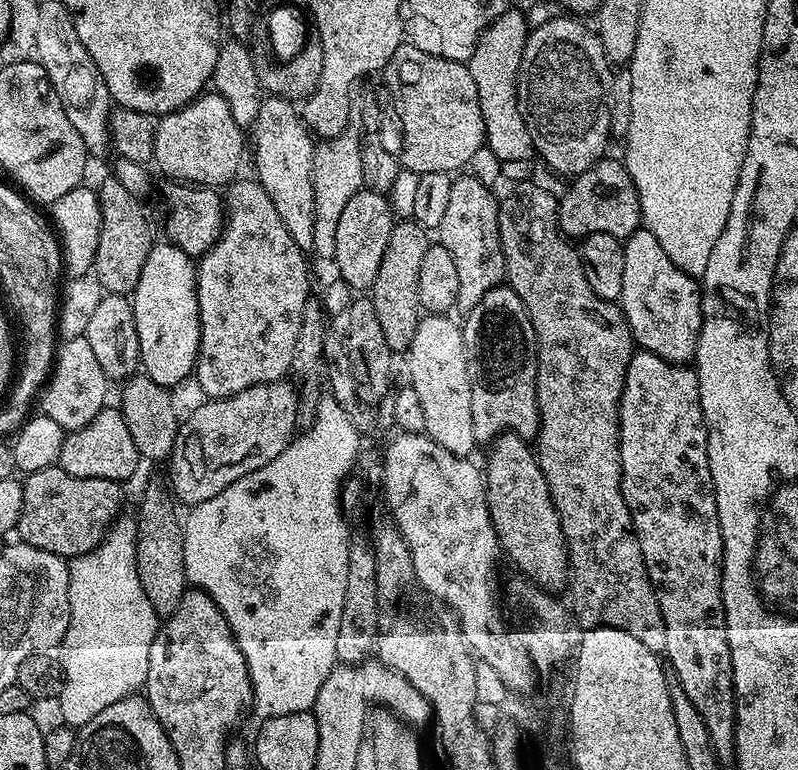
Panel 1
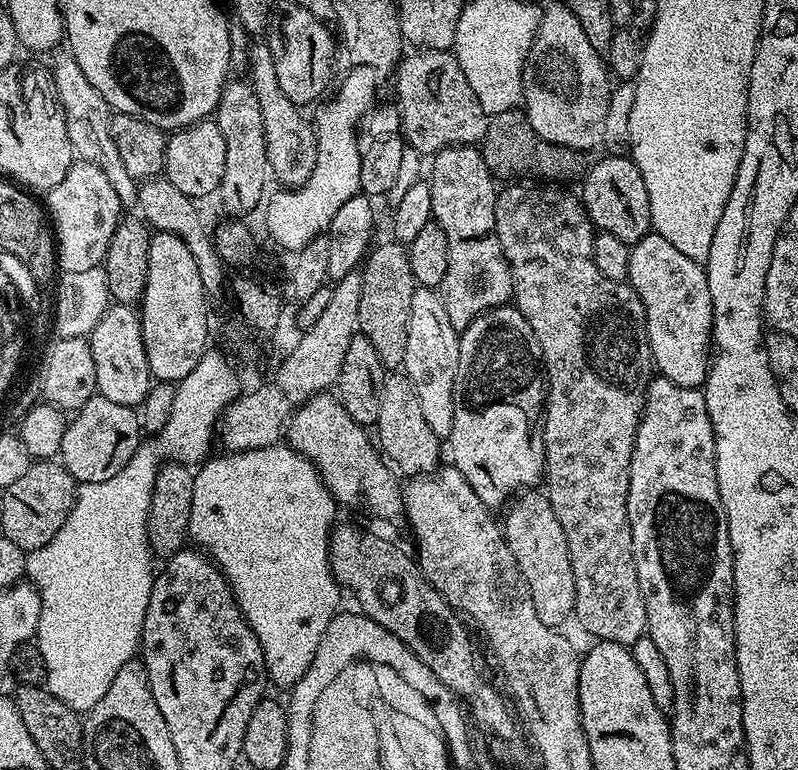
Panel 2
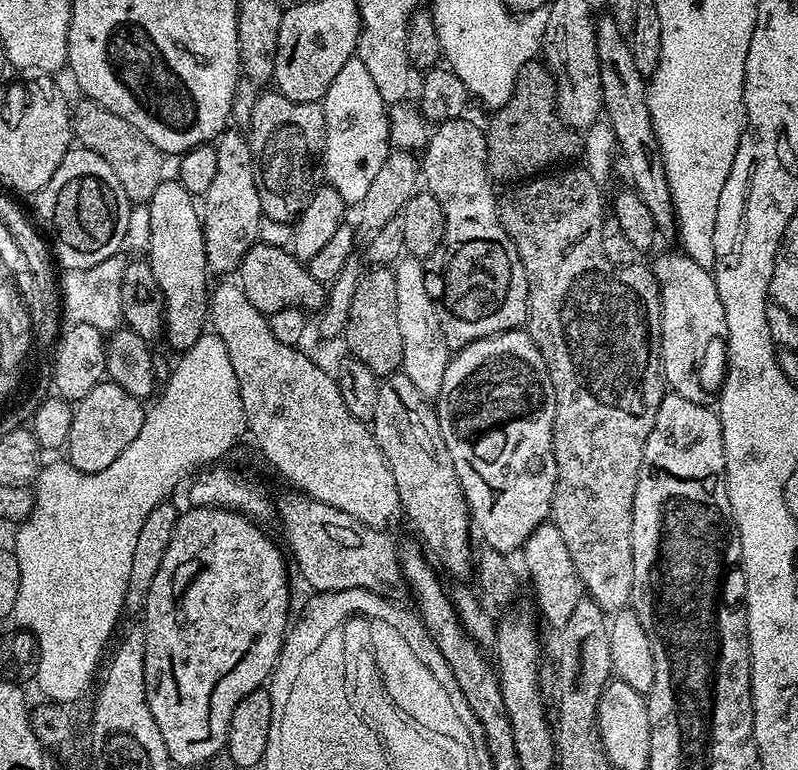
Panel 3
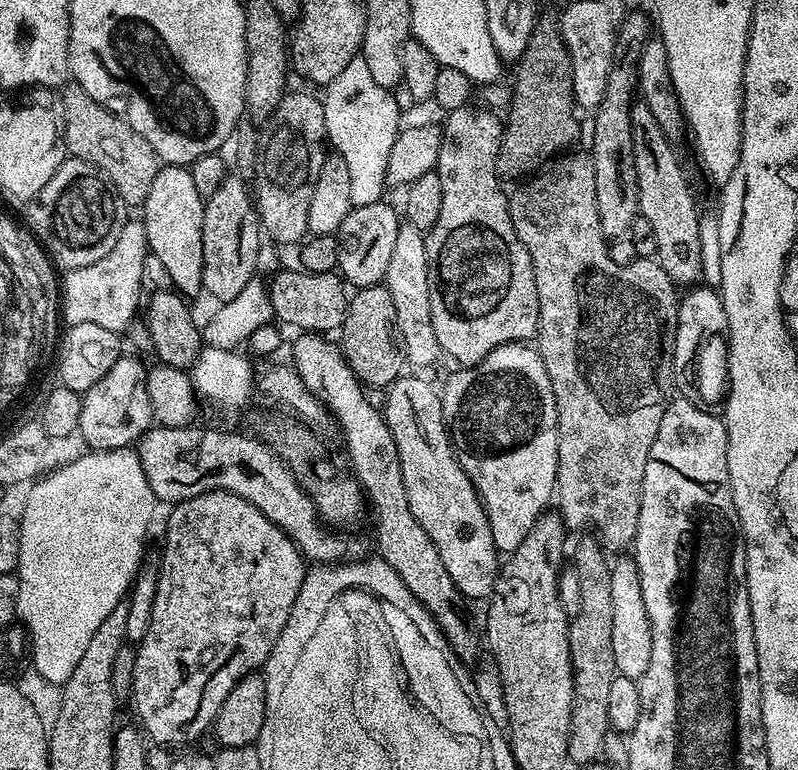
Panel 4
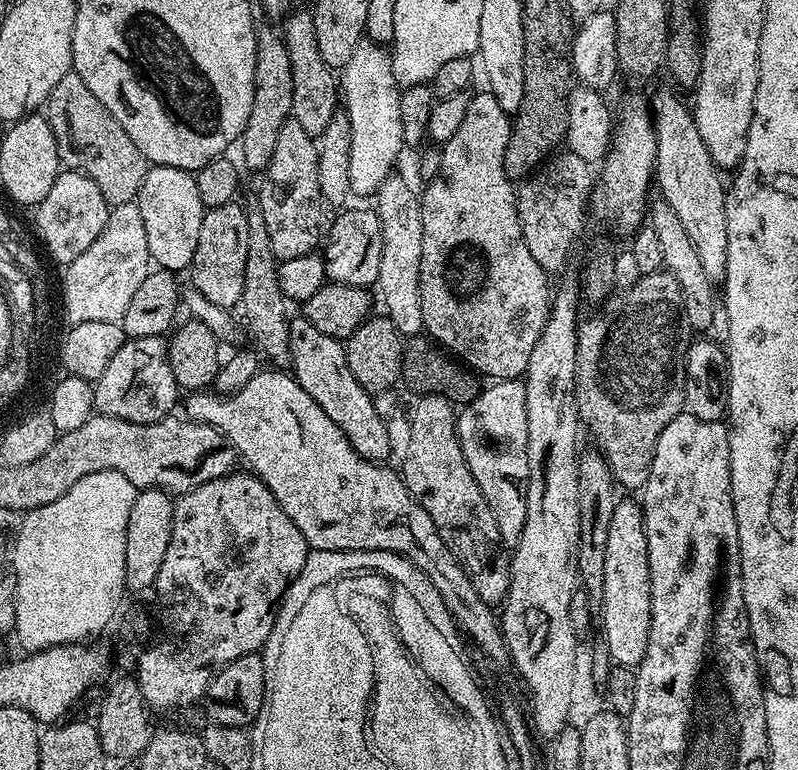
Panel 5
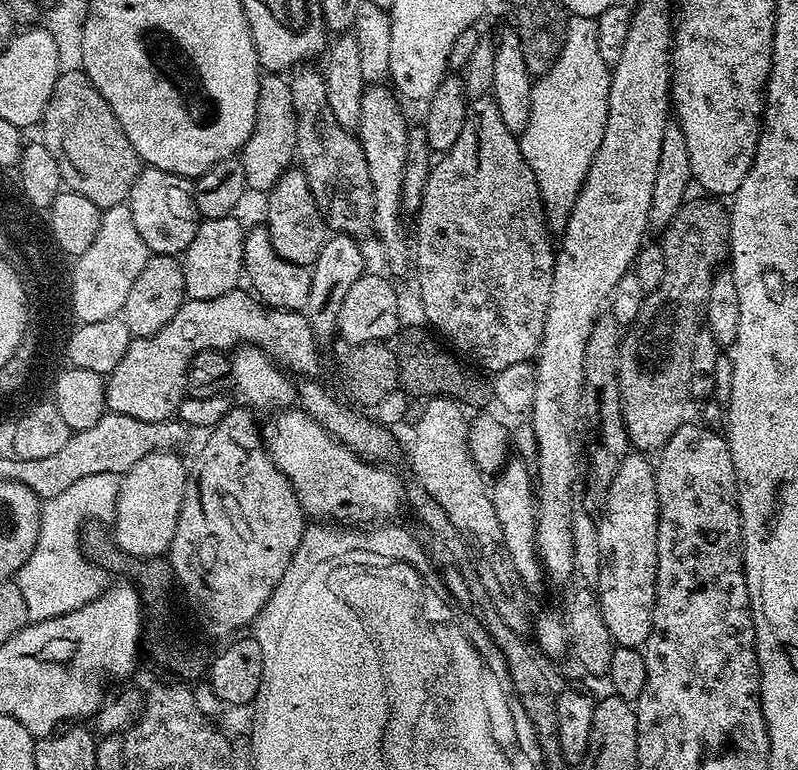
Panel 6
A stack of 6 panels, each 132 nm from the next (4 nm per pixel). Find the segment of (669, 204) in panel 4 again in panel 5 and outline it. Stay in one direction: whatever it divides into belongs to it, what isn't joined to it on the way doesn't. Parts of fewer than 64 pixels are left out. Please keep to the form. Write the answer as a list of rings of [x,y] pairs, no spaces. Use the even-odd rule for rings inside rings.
[[[657,199],[650,208],[650,226],[658,234],[662,242],[662,258],[664,268],[676,279],[682,290],[682,306],[684,307],[684,323],[696,334],[704,334],[712,324],[712,319],[718,316],[718,288],[710,278],[706,278],[706,269],[702,266],[702,258],[698,258],[698,250],[686,234],[686,226],[681,219],[663,200]]]

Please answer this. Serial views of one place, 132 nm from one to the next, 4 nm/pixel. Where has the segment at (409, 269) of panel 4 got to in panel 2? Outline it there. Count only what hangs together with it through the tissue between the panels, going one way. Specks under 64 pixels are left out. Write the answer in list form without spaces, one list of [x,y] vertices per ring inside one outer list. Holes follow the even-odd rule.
[[[417,286],[410,298],[410,318],[406,326],[406,354],[402,365],[403,375],[414,386],[418,402],[422,405],[430,430],[441,438],[447,438],[454,426],[454,382],[458,374],[458,350],[460,332],[450,326],[446,306],[440,300],[439,291],[431,287]]]

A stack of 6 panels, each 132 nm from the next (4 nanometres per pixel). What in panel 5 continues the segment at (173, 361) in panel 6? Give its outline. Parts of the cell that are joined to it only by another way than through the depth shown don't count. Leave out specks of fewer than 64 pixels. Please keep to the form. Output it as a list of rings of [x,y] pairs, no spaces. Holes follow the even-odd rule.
[[[303,318],[291,321],[289,342],[291,363],[296,366],[300,364],[298,379],[302,389],[337,423],[358,455],[375,462],[387,461],[387,456],[392,452],[389,421],[382,419],[378,410],[374,410],[372,396],[356,381],[354,374],[350,374],[344,344],[330,334],[322,334],[322,330],[310,326],[310,322]],[[154,338],[125,339],[122,350],[114,354],[110,366],[94,381],[94,409],[101,416],[122,418],[135,424],[153,424],[173,415],[178,408],[178,389],[174,370],[168,361],[168,340]]]

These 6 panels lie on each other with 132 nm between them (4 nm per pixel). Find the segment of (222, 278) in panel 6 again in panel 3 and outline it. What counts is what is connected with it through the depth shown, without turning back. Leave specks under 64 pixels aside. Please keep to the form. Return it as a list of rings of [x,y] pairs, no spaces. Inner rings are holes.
[[[228,130],[215,141],[218,154],[218,171],[214,174],[214,183],[202,198],[202,219],[204,221],[204,241],[206,242],[206,258],[208,271],[224,278],[227,272],[235,273],[240,267],[242,258],[259,241],[258,226],[262,219],[258,186],[256,185],[256,161],[252,159],[252,147],[248,145],[248,137],[243,131]]]

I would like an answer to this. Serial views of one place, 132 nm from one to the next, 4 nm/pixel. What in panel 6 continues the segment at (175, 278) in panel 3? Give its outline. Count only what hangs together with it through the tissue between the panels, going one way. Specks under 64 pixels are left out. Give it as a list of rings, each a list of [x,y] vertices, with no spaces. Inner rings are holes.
[[[151,166],[141,167],[126,203],[130,214],[134,214],[134,226],[138,226],[138,234],[142,234],[142,242],[146,242],[149,253],[179,257],[190,242],[194,242],[202,217],[196,205],[196,189],[189,177]]]

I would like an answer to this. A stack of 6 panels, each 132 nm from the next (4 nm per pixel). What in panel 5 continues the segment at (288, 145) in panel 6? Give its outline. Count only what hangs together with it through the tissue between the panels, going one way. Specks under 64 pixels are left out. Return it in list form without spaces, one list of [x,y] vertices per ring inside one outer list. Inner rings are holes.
[[[261,27],[256,34],[256,69],[254,70],[256,89],[254,102],[250,106],[250,118],[246,118],[244,133],[240,135],[239,159],[244,159],[243,167],[256,174],[263,173],[264,167],[274,158],[274,145],[278,142],[278,130],[292,114],[294,102],[294,74],[290,74],[290,54],[286,54],[284,37],[279,31]]]

